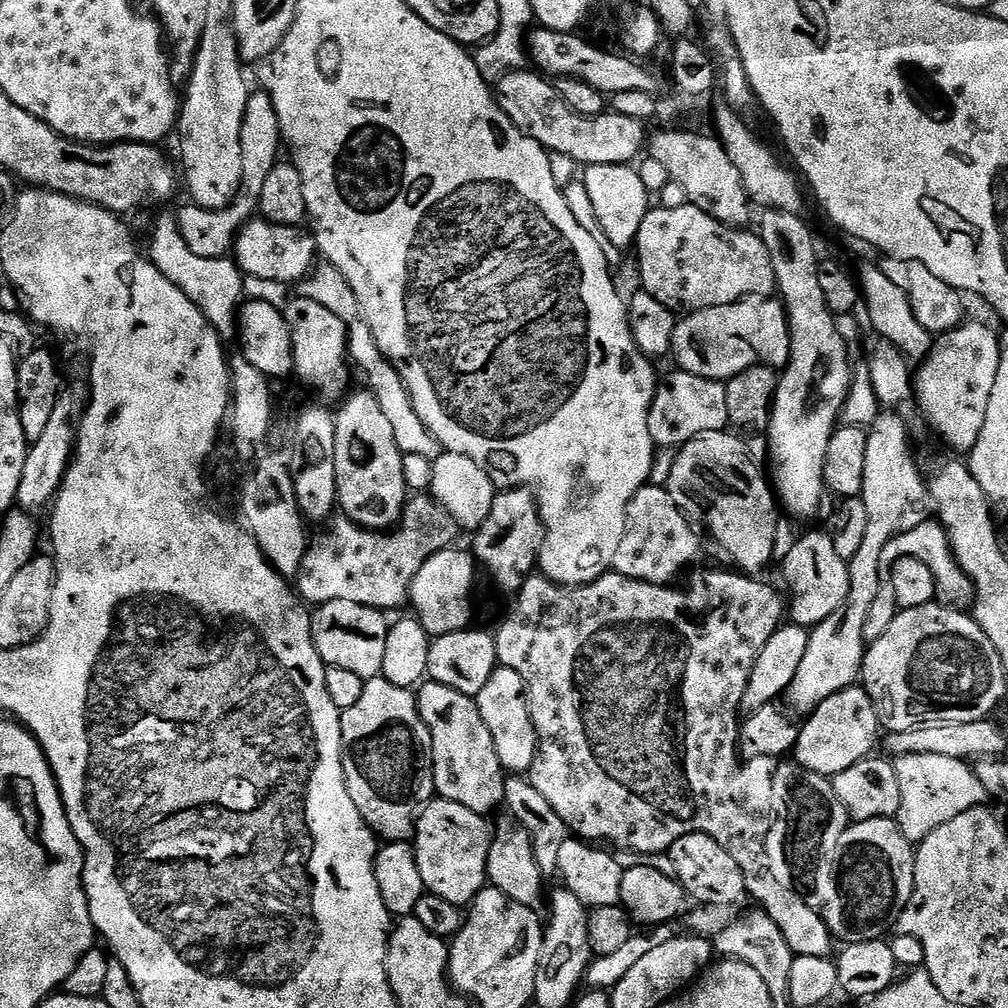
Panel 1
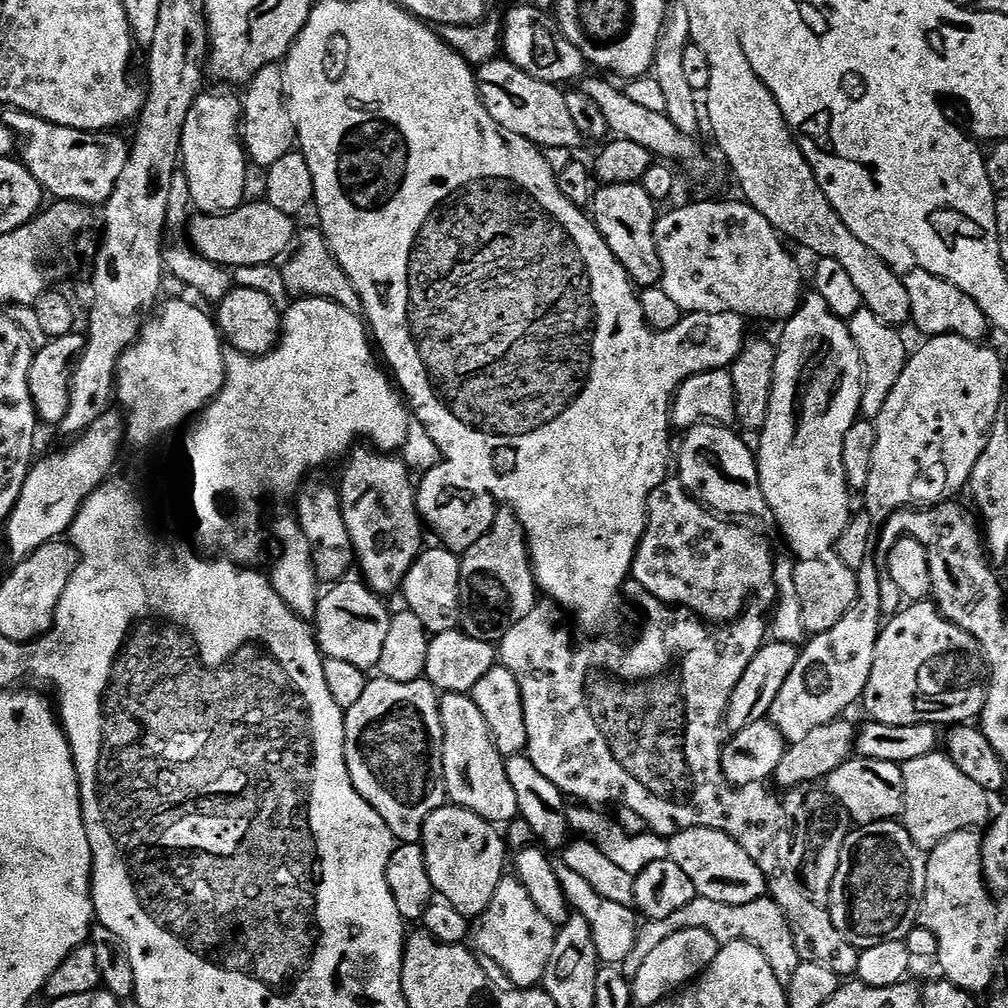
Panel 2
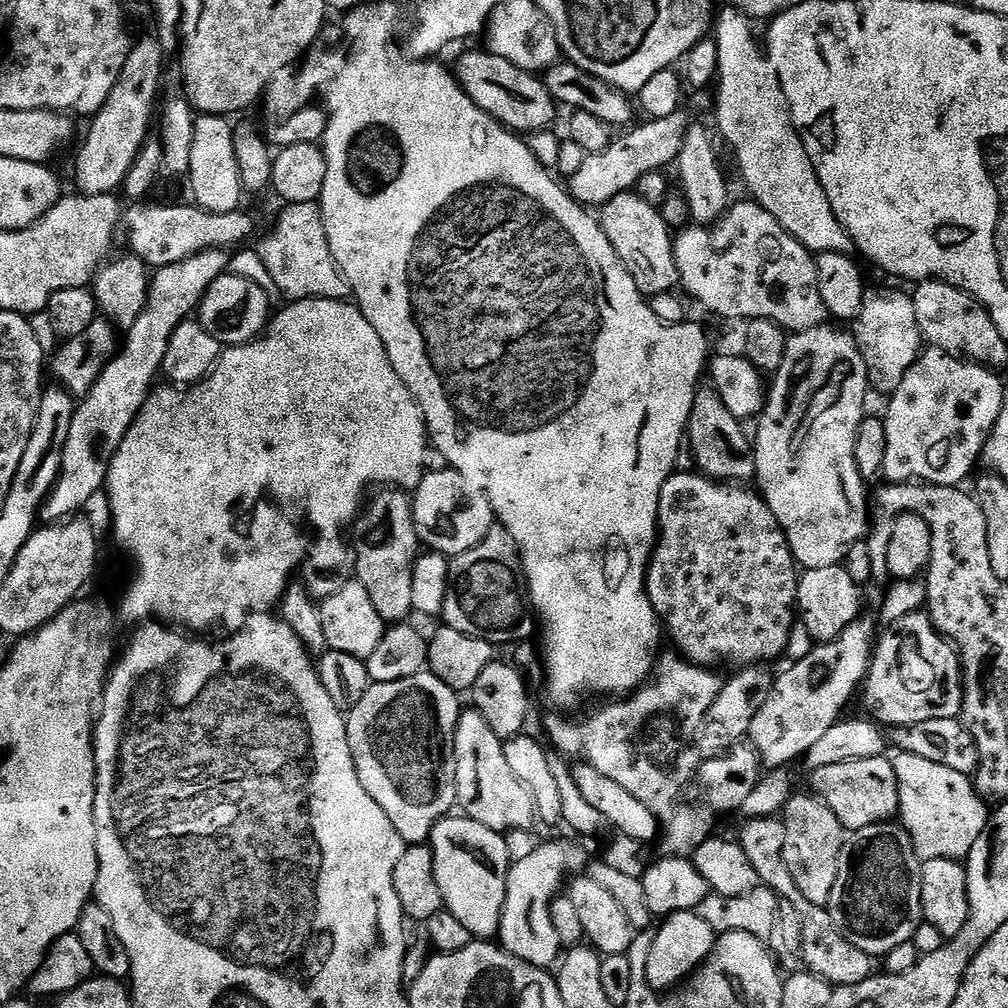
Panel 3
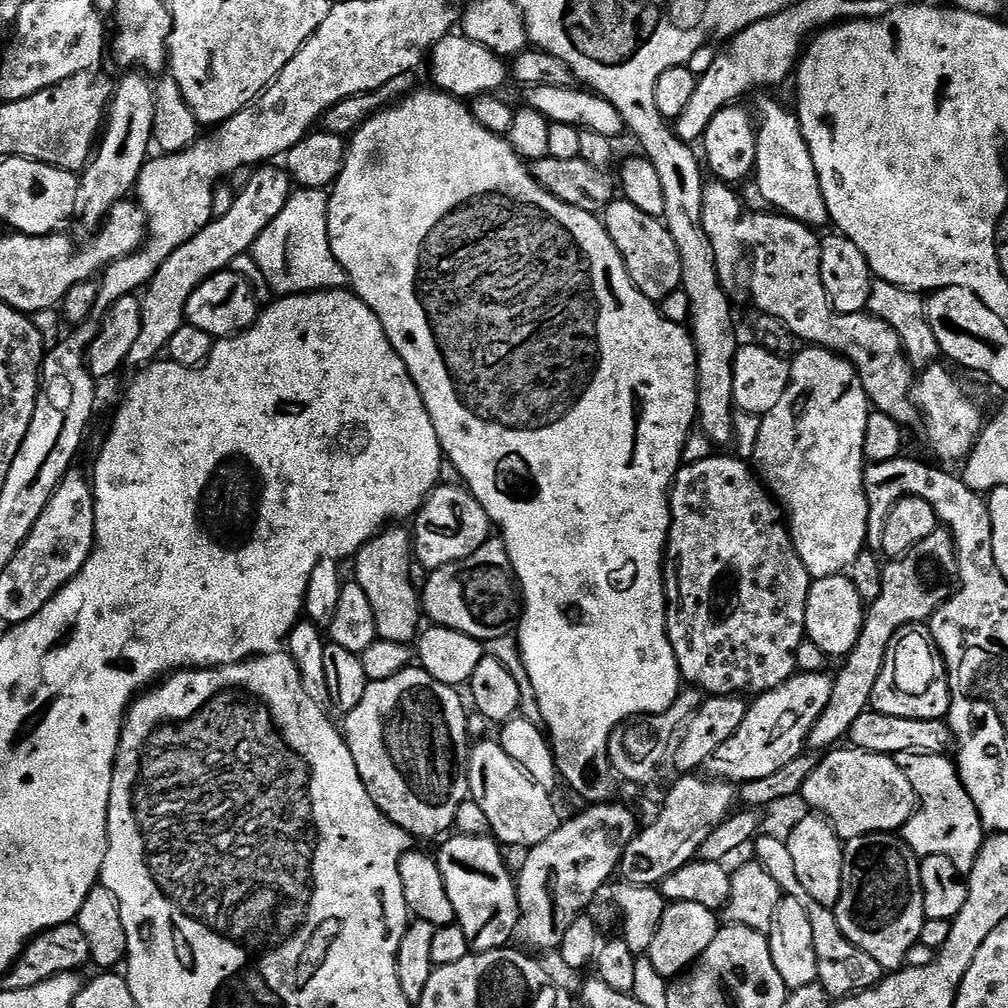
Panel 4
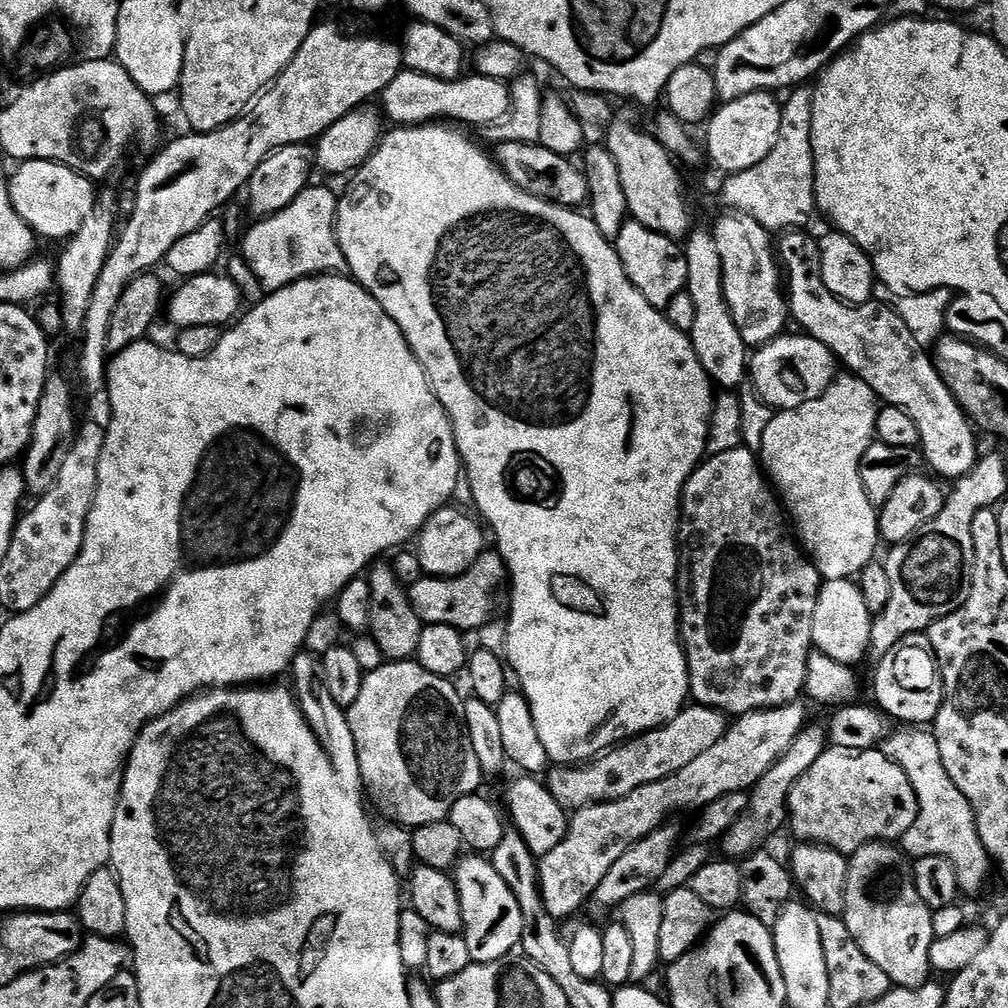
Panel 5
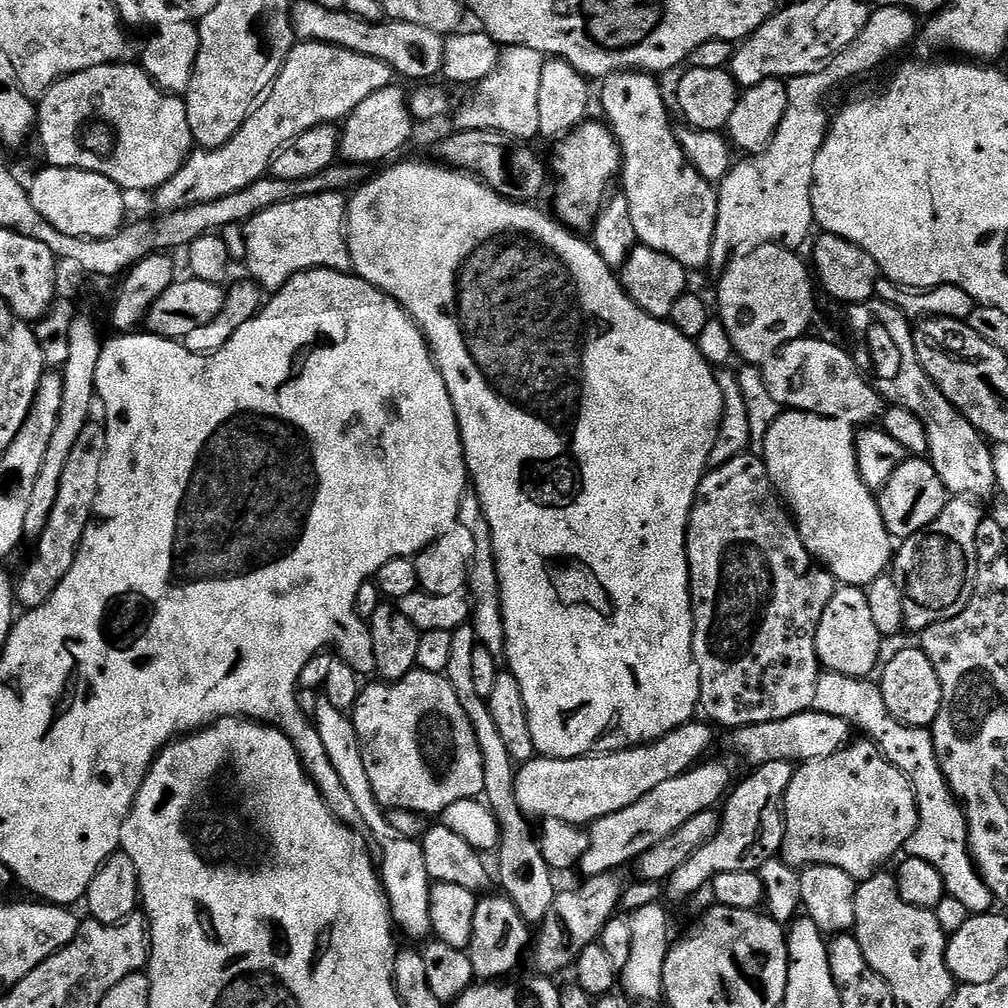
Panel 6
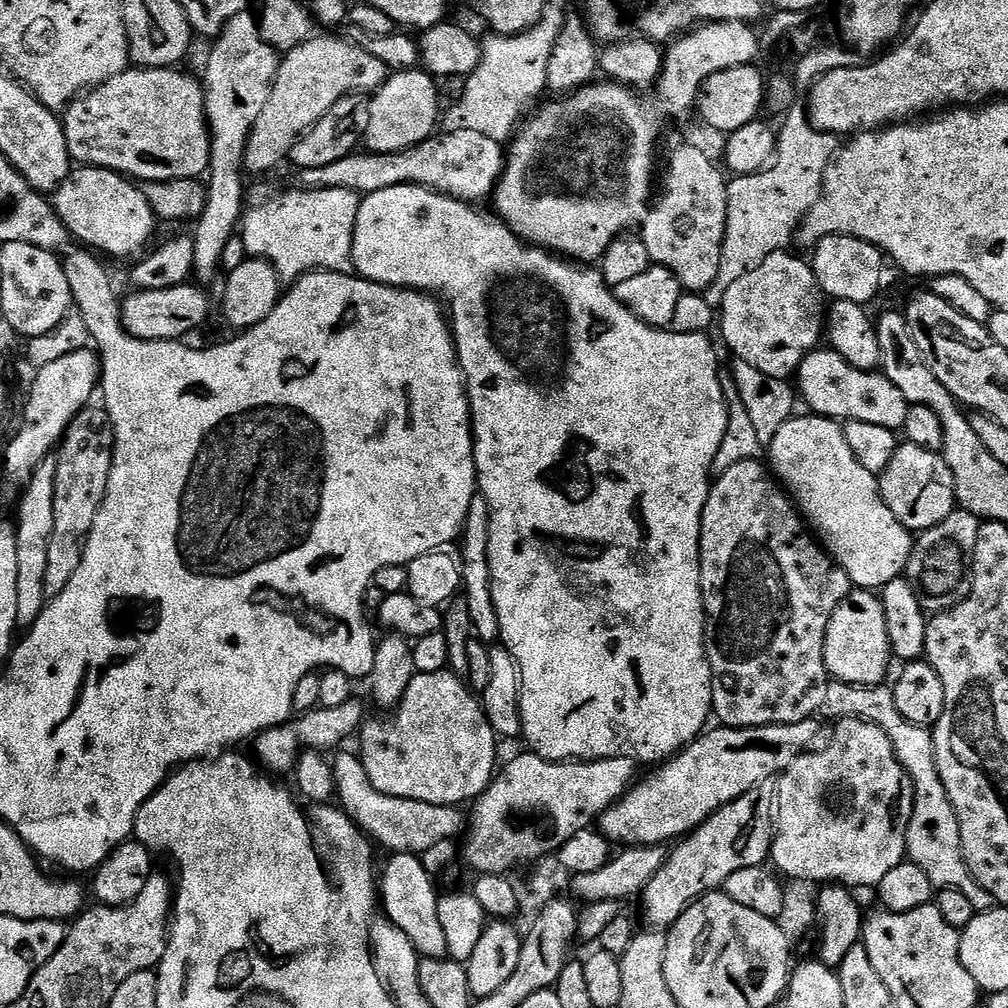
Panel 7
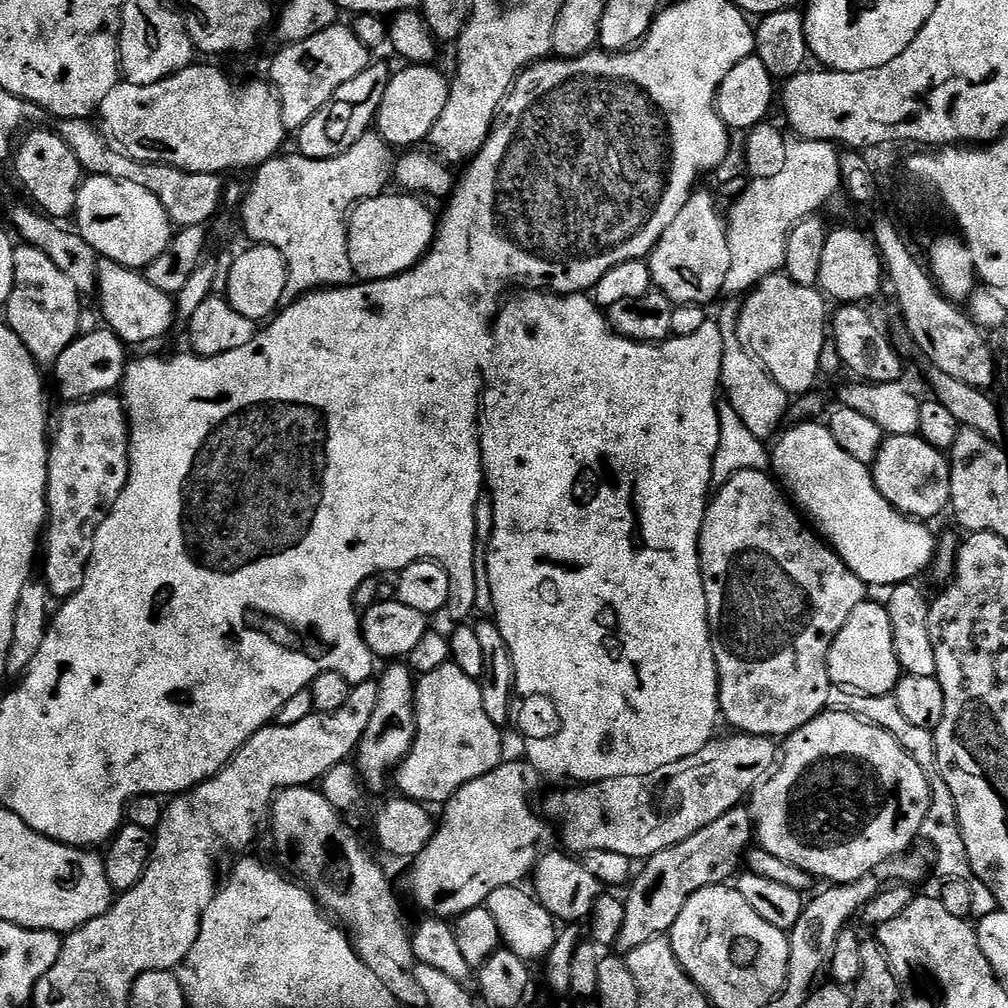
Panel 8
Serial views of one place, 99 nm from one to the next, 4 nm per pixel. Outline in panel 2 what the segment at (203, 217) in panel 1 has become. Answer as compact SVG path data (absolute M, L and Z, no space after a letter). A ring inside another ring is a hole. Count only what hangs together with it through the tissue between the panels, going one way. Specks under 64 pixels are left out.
M271 64L263 67L249 81L243 93L241 115L241 141L249 161L260 166L262 170L278 162L285 157L296 146L296 128L293 125L293 118L288 110L287 101L284 99L285 78L284 70L280 64Z

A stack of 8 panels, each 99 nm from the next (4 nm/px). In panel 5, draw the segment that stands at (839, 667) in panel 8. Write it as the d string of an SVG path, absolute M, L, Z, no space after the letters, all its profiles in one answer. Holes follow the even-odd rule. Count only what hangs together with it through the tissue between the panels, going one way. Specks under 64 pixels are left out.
M824 580L820 585L818 606L814 606L813 645L834 662L853 666L869 655L872 646L872 621L874 614L866 610L866 598L862 598L859 583L852 580Z

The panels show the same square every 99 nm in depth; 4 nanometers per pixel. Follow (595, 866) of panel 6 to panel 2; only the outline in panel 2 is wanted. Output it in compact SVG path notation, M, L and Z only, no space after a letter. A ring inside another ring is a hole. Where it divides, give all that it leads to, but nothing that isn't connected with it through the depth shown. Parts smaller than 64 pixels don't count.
M866 558L856 572L856 600L846 610L842 622L830 626L822 634L812 636L799 649L794 670L790 670L790 678L778 690L778 698L774 698L774 706L770 713L772 725L780 731L788 744L802 742L818 726L826 726L831 720L841 719L852 703L859 701L866 690L866 682L870 682L870 666L874 666L874 650L880 637L882 627L882 590L878 586L878 570L875 559ZM505 875L503 880L498 882L498 890L494 890L494 898L490 906L471 925L470 940L475 951L485 961L493 960L506 975L512 979L511 983L517 988L534 988L543 981L546 966L552 960L552 951L556 945L557 925L551 924L548 919L540 913L538 906L534 906L534 898L526 890L522 881L517 880L515 875Z

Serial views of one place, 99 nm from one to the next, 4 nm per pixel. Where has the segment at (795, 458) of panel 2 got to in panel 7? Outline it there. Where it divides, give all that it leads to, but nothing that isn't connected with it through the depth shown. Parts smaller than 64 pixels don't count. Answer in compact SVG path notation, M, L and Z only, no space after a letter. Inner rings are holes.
M793 415L792 419L784 423L782 430L774 434L771 444L766 448L769 460L767 463L775 479L794 501L801 517L822 541L832 559L851 578L853 585L860 590L883 589L890 581L903 577L904 567L912 553L913 533L902 527L898 518L894 518L894 514L890 514L886 502L880 497L878 480L874 473L858 466L858 458L850 454L843 427L835 420L827 420L825 416L800 415Z

